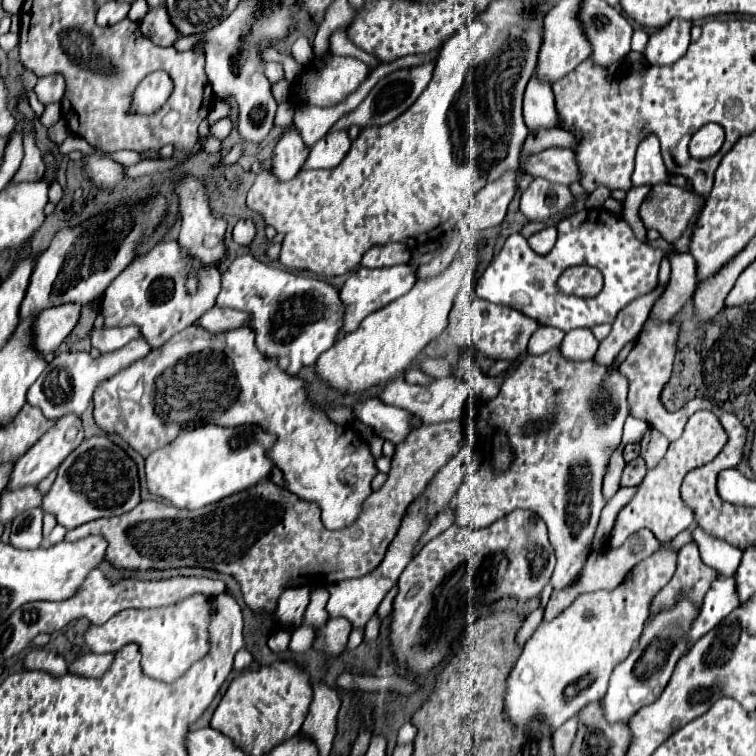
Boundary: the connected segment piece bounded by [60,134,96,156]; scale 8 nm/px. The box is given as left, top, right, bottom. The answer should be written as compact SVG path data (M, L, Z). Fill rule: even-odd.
M68 136L66 140L64 140L64 144L60 146L60 152L62 154L70 154L72 150L80 150L84 156L90 156L90 154L94 154L96 152L96 148L92 148L86 140L82 140L82 138L76 138L76 136Z

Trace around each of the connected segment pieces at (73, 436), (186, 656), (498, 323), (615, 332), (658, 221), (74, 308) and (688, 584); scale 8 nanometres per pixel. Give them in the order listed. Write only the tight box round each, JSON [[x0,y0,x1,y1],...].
[[8,414,84,490],[84,594,212,682],[472,298,538,360],[596,284,666,364],[638,182,705,242],[34,304,80,354],[650,542,718,614]]

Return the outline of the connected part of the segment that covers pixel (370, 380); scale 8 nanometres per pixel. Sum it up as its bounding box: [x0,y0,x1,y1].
[316,248,480,392]

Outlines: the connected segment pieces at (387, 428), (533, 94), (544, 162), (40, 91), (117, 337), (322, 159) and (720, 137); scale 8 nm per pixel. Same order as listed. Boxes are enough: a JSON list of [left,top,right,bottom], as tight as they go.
[[354,398,412,444],[524,76,558,132],[520,148,580,184],[34,74,64,106],[90,326,140,354],[302,130,350,170],[690,124,724,160]]

